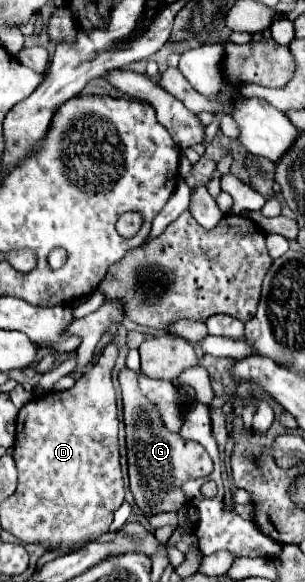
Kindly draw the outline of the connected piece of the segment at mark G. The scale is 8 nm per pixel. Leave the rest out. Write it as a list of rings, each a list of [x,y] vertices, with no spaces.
[[[124,367],[118,375],[124,401],[124,423],[126,423],[126,447],[128,447],[128,473],[130,491],[134,503],[142,515],[156,515],[164,511],[178,511],[186,505],[186,495],[182,485],[190,479],[206,477],[212,473],[212,459],[206,455],[204,447],[196,441],[182,439],[180,433],[170,431],[156,405],[140,391],[138,371]]]

